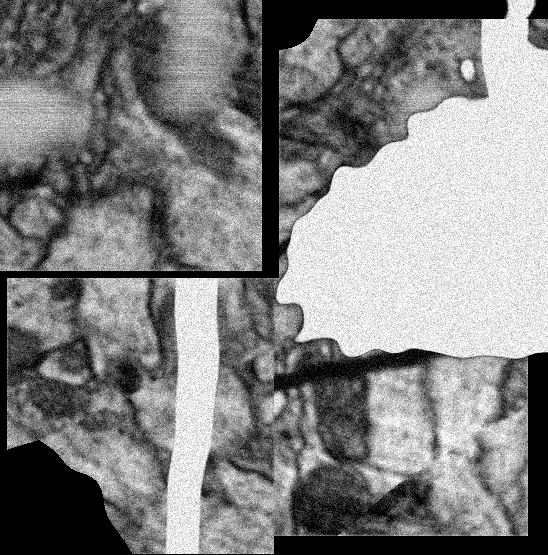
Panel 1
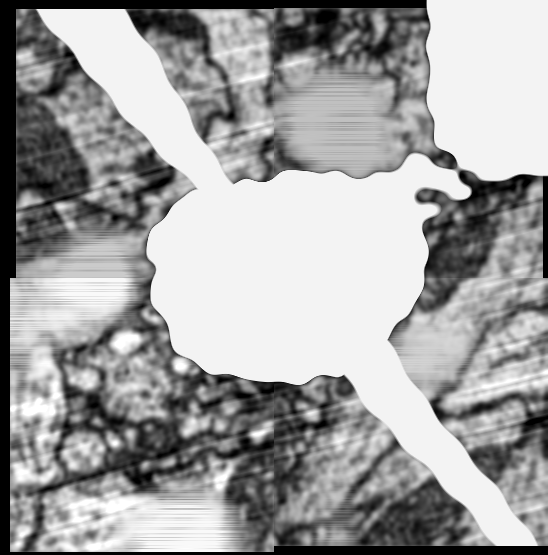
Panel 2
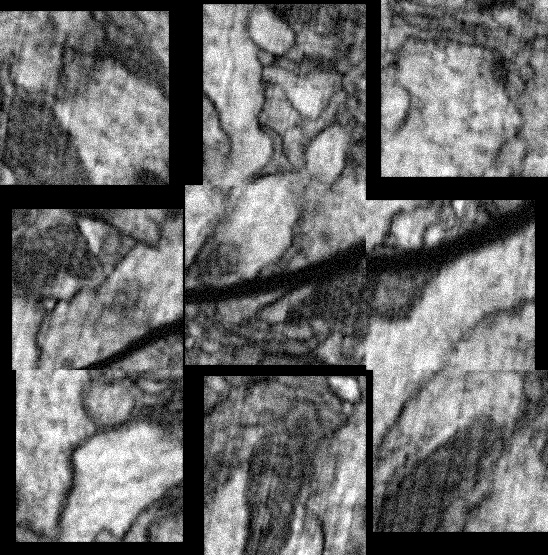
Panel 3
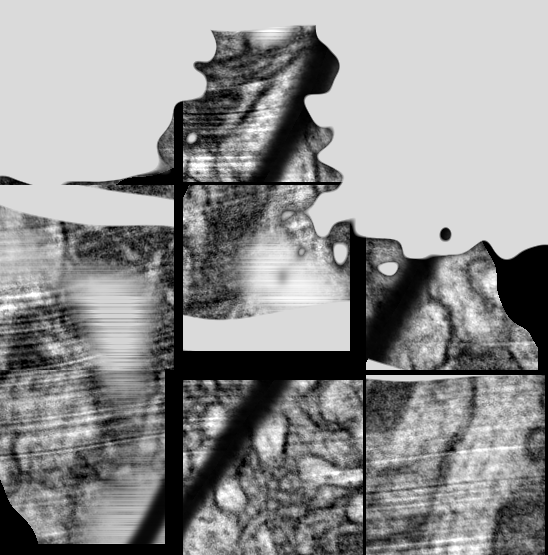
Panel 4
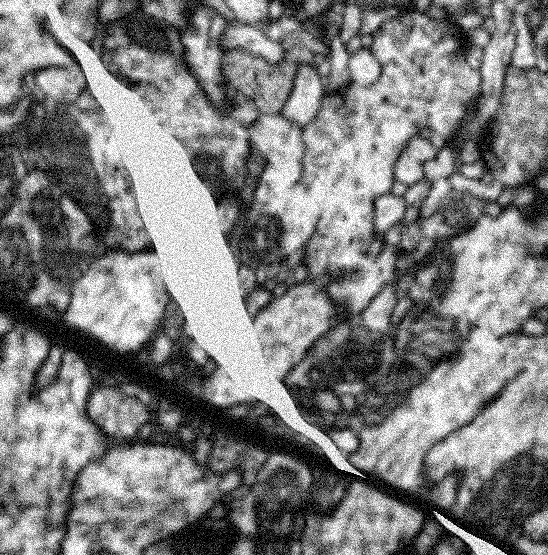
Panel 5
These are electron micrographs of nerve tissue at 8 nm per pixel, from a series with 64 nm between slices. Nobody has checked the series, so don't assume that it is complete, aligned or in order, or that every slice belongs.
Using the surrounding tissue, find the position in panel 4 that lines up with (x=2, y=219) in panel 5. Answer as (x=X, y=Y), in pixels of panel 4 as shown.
(x=167, y=251)

